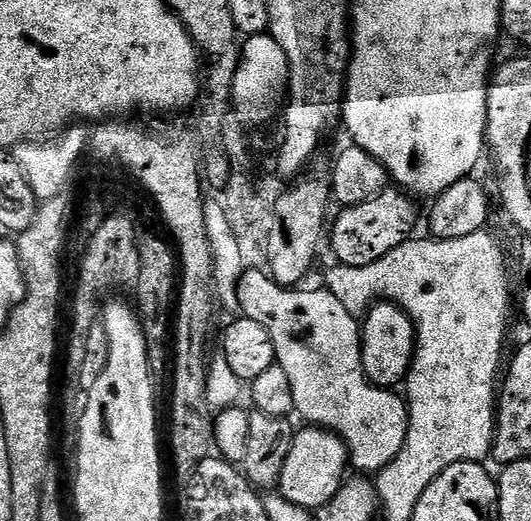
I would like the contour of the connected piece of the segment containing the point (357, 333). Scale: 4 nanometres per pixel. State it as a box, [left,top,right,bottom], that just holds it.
[239,269,410,473]

